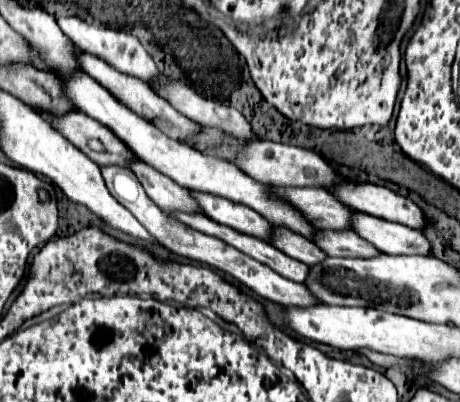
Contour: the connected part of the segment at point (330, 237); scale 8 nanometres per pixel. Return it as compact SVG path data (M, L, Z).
M322 230L314 238L316 246L320 246L328 256L342 256L342 258L374 258L380 252L366 244L356 232L334 232L334 230Z

